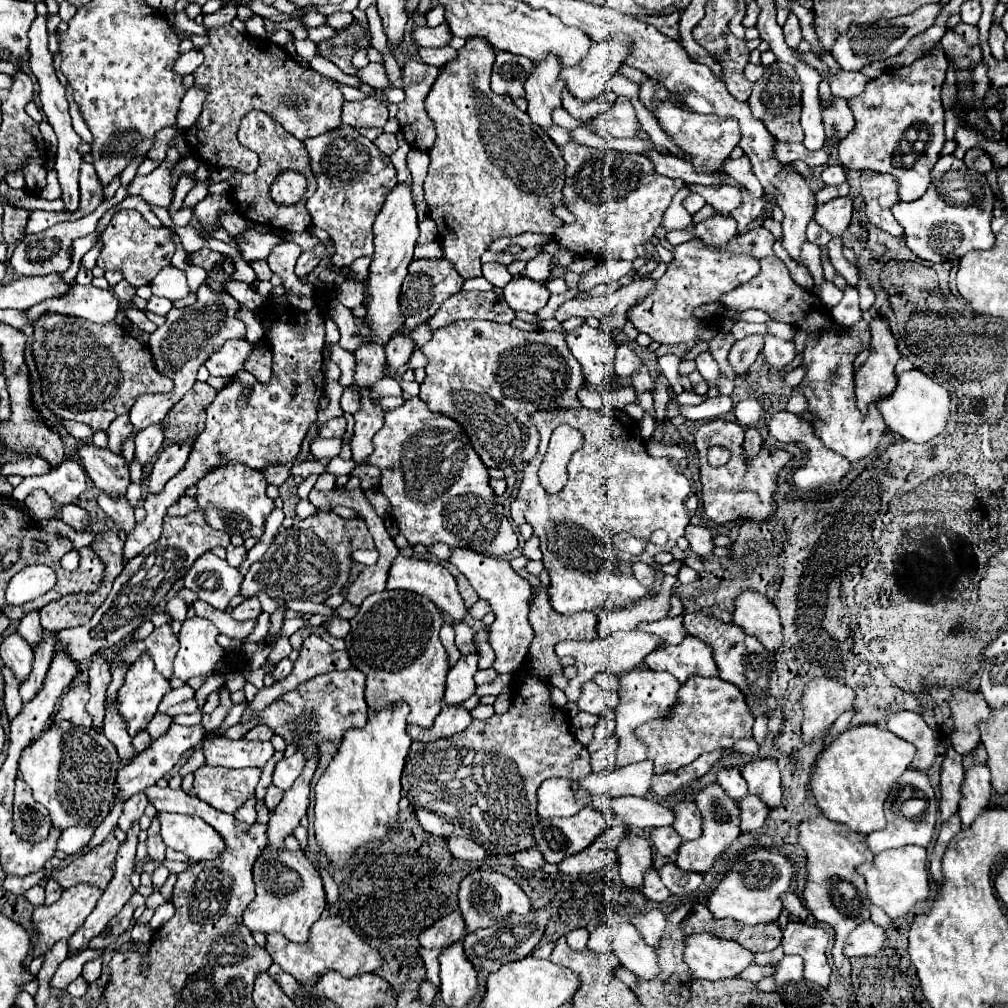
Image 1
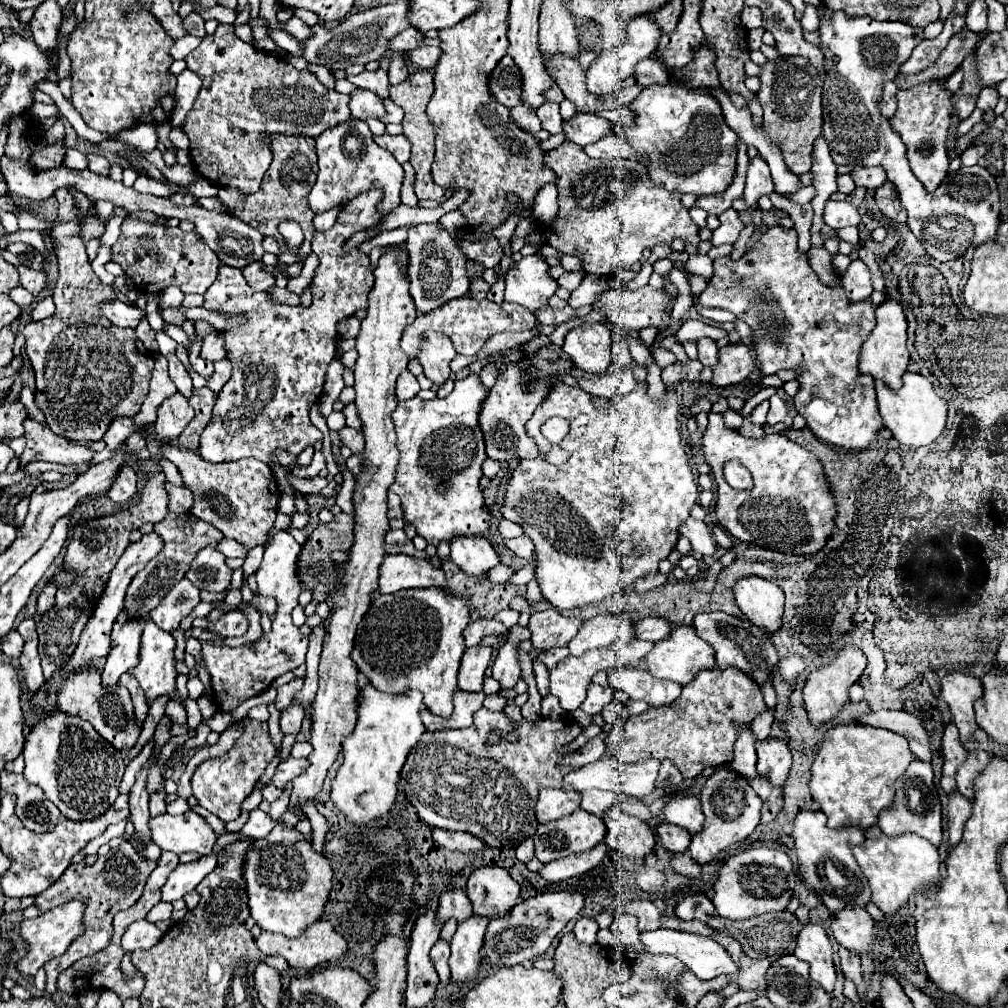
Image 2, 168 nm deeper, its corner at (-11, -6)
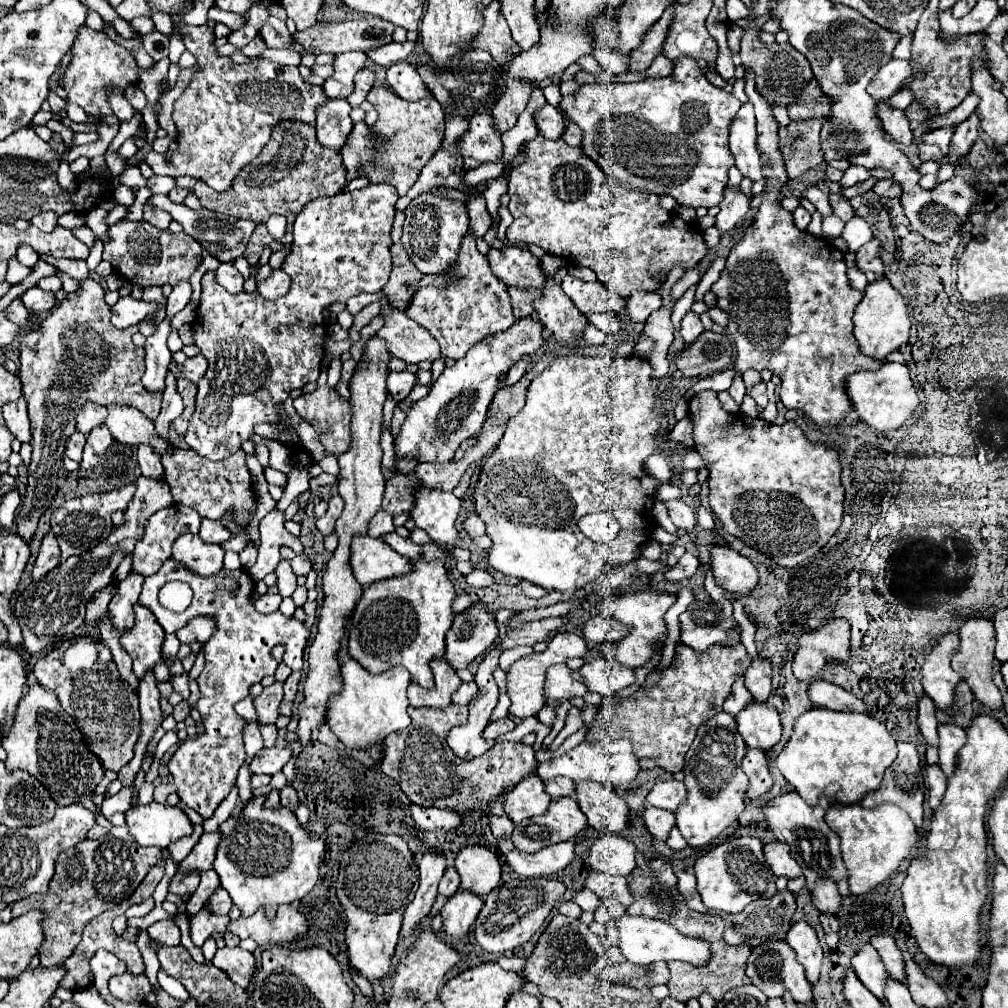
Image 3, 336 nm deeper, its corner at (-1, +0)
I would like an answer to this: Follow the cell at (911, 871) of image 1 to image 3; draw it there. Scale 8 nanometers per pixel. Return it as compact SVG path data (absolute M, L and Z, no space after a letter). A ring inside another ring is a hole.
M833 801L827 809L827 825L839 835L841 839L841 855L847 869L847 883L851 893L867 893L875 889L879 883L889 879L889 875L901 865L905 857L917 853L919 835L913 827L913 821L905 811L901 811L893 803L883 803L881 807L865 809L859 803L855 805L841 805Z

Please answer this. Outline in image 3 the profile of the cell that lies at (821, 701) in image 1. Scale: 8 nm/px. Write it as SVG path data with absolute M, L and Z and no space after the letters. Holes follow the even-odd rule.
M829 619L817 631L801 635L793 659L793 675L811 683L819 679L819 671L823 671L827 661L845 661L849 653L849 623L845 619Z

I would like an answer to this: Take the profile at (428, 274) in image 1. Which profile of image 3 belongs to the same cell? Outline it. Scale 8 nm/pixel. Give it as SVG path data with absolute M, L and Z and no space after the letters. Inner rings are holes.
M437 187L417 195L405 209L403 223L403 245L419 271L427 273L443 273L455 259L461 245L463 235L469 231L469 215L465 203L453 201L437 195Z

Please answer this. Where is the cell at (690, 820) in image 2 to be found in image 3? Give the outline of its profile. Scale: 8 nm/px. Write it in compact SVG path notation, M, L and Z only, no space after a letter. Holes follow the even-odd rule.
M669 779L669 781L655 783L655 787L647 795L647 801L653 807L667 809L667 811L675 811L685 801L685 793L687 791L685 791L685 785L681 781Z

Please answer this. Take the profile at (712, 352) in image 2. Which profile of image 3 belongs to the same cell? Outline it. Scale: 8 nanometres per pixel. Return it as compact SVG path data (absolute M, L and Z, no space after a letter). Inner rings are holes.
M689 311L689 313L683 317L683 321L681 321L681 331L679 331L679 333L683 335L685 343L693 343L703 331L705 331L705 327L703 327L699 315L693 313L693 311Z

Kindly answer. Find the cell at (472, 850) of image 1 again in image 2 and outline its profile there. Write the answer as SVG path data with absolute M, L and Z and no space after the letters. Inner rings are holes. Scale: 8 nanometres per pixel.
M433 829L433 839L445 849L461 851L461 853L475 853L485 847L485 843L473 837L471 833L453 833L445 829Z

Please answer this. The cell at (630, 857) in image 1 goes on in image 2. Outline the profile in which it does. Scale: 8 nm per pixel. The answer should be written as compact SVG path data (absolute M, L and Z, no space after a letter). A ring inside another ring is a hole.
M619 805L609 809L605 815L605 825L609 829L605 843L627 859L643 863L655 851L655 835L649 825L623 813Z

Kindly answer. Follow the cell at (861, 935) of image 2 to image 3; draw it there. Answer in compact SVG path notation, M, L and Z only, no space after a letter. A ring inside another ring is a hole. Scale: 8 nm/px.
M817 879L815 889L811 889L811 901L819 911L835 915L837 909L841 909L841 895L837 891L835 881L833 879Z

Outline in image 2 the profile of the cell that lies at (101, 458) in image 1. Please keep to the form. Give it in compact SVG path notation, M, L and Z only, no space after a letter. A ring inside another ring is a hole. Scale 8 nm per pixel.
M25 419L25 439L27 447L19 457L19 463L31 463L31 461L49 461L49 463L61 463L61 465L73 465L75 473L85 473L91 465L91 459L95 455L93 449L81 443L69 443L63 441L63 437L51 433L49 427L41 425L35 419Z

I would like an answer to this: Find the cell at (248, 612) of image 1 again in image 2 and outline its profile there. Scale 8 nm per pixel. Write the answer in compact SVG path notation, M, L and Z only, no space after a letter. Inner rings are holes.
M235 609L235 611L225 613L217 623L209 623L207 619L195 619L193 627L207 627L209 631L225 635L225 637L239 637L239 635L247 633L249 623L247 623L245 613L241 613L239 609Z

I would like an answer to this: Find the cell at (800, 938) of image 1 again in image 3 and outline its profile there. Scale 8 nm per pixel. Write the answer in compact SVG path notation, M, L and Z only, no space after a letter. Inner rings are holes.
M797 921L791 925L785 941L793 947L793 951L797 953L797 961L805 967L807 981L817 983L821 961L823 961L823 951L821 951L815 929L805 921Z

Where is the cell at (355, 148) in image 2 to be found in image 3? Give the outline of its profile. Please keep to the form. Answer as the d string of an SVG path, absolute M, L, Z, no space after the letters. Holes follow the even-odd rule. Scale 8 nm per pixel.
M327 99L321 107L317 107L315 129L321 145L337 151L345 145L345 139L353 129L349 111L351 105L345 99Z

